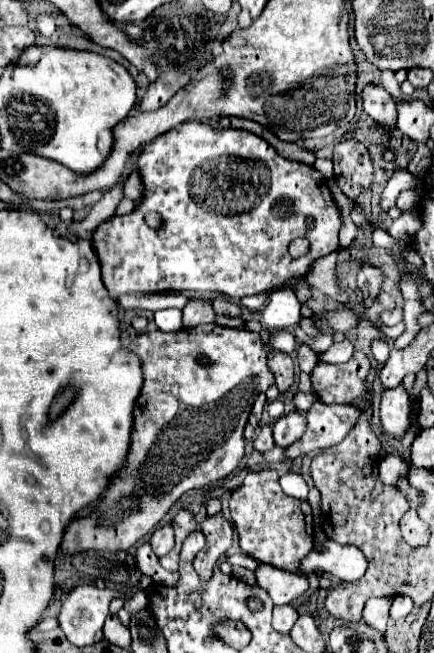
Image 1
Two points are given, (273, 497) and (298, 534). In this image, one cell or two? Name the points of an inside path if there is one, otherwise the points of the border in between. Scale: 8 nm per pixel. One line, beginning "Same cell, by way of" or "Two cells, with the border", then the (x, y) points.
Same cell, by way of (298, 511)

